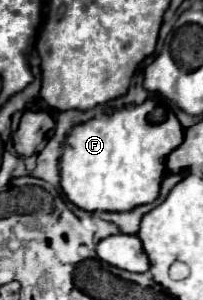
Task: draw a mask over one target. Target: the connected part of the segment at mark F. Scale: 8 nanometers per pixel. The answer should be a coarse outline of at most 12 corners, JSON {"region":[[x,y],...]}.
{"region":[[146,99],[76,125],[60,185],[84,211],[160,193],[184,129]]}

